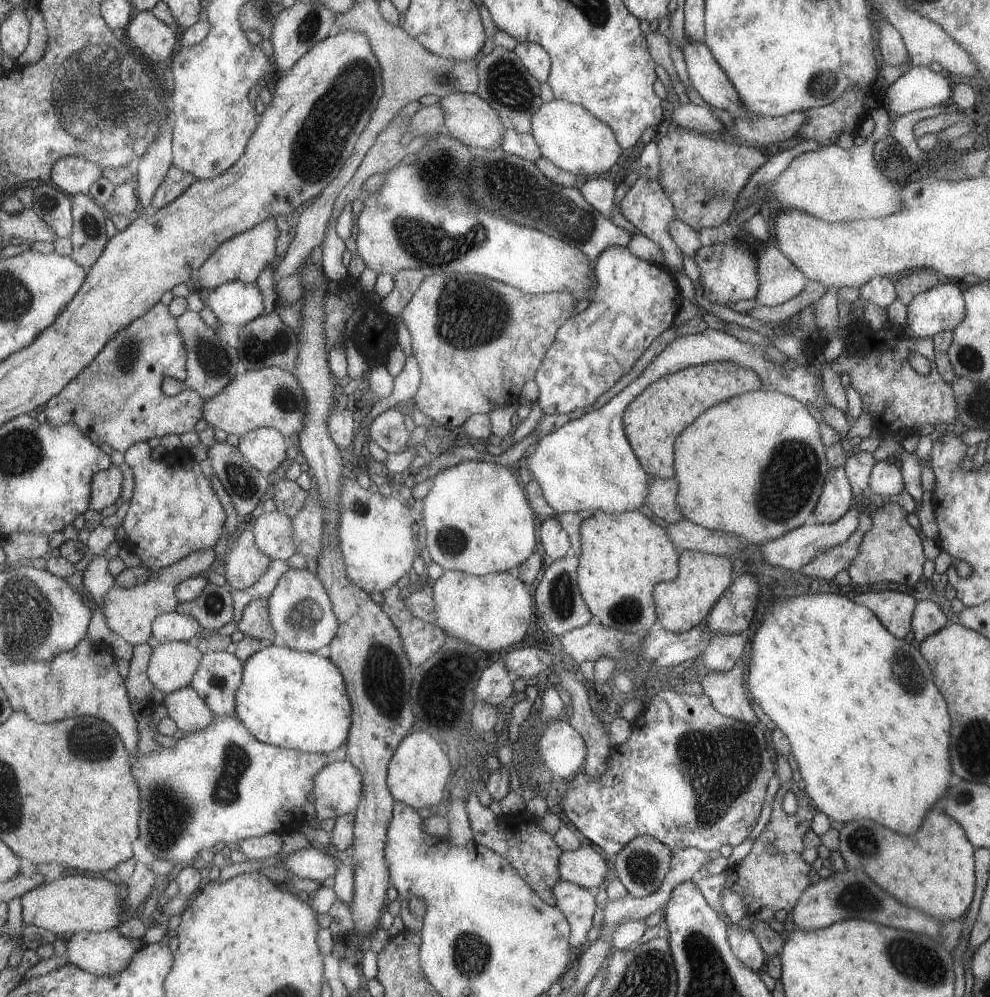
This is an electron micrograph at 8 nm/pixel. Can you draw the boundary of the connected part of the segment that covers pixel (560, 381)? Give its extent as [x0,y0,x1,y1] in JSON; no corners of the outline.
[532,246,679,415]

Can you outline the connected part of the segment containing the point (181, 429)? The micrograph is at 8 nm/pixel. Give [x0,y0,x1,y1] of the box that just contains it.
[41,301,204,453]

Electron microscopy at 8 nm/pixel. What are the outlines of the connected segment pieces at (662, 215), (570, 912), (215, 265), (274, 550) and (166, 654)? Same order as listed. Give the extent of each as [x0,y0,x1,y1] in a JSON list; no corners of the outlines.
[[619,176,683,274],[551,879,596,948],[197,217,279,293],[252,510,295,560],[147,642,202,695]]

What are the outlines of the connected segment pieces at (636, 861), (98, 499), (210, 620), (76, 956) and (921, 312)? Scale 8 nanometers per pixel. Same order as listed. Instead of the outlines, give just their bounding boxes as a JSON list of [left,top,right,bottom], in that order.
[[612,835,672,898],[89,464,123,512],[174,583,233,632],[67,928,143,975],[905,281,966,338]]

